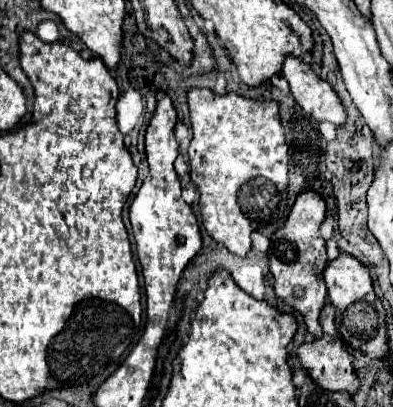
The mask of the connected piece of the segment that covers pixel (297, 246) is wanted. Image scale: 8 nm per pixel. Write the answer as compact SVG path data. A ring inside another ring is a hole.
M314 190L300 192L290 214L288 214L288 218L286 218L286 222L284 222L284 226L272 234L272 238L270 238L272 246L268 250L268 262L270 262L270 272L274 276L276 296L304 316L306 330L310 334L314 334L316 338L322 336L318 316L320 316L320 310L324 308L324 300L326 300L326 286L324 286L324 278L322 278L320 270L328 262L328 256L326 256L324 240L318 232L318 226L322 224L324 216L326 216L324 198ZM294 286L302 286L304 292L301 287L294 288ZM292 288L294 288L294 294L292 294Z

